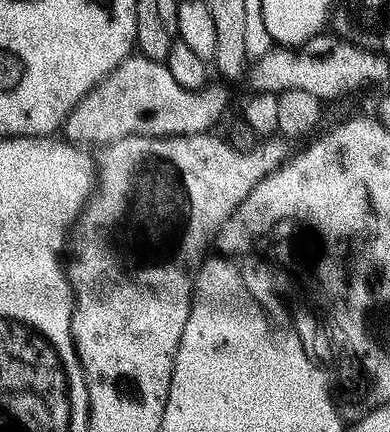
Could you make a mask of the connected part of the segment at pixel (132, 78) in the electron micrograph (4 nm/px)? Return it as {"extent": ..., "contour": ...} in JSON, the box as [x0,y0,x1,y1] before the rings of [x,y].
{"extent":[64,55,214,147],"contour":[[[132,55],[125,58],[122,64],[108,74],[81,100],[64,124],[65,138],[76,145],[100,145],[107,147],[114,142],[128,137],[170,137],[194,136],[194,129],[200,135],[214,127],[210,117],[206,115],[208,107],[200,107],[202,111],[190,111],[190,107],[174,107],[174,84],[176,80],[170,74],[167,64],[151,60],[148,57]]]}

